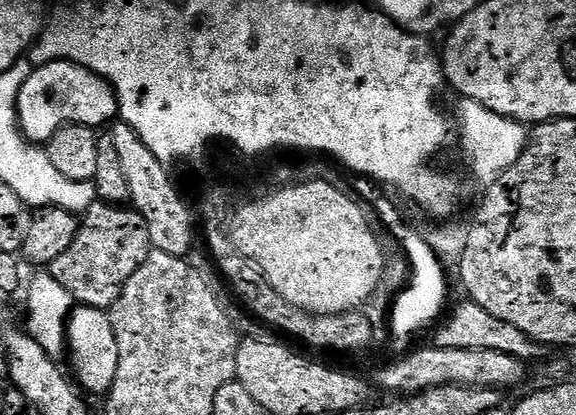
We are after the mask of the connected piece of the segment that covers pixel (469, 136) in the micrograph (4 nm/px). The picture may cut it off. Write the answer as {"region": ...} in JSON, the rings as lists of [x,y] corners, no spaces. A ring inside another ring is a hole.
{"region":[[[465,98],[459,103],[456,112],[458,122],[456,116],[455,119],[457,131],[458,128],[460,130],[460,148],[464,160],[482,183],[489,184],[504,172],[508,172],[508,168],[512,168],[516,160],[520,160],[528,141],[527,127],[515,118],[500,116],[475,101]]]}

